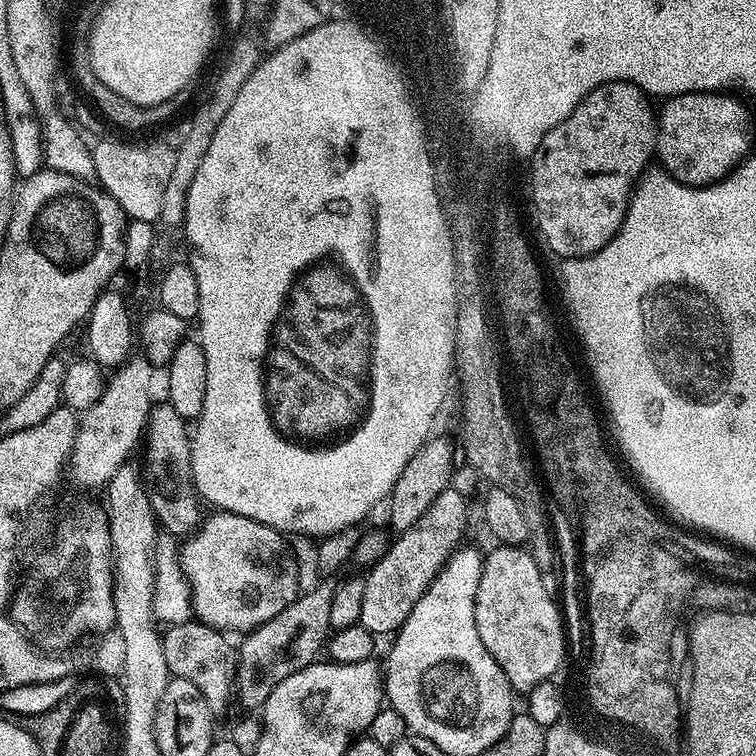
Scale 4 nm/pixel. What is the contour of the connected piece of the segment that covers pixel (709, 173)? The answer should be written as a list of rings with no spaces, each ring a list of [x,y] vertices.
[[[727,91],[683,92],[661,103],[664,105],[656,124],[656,152],[663,171],[684,184],[707,186],[728,175],[749,155],[752,116],[736,96]]]

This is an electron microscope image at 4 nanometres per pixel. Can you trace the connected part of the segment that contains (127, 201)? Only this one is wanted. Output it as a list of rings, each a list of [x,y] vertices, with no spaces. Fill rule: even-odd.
[[[100,140],[91,145],[95,183],[108,193],[129,221],[155,225],[162,214],[162,192],[175,162],[173,145],[127,144],[124,140]]]

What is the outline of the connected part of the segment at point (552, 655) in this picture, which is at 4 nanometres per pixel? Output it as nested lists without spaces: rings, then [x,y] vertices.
[[[500,544],[492,553],[484,556],[484,565],[478,578],[474,602],[474,622],[478,630],[478,638],[482,638],[482,646],[490,650],[494,662],[502,666],[513,689],[521,694],[531,692],[532,688],[542,683],[543,680],[552,680],[555,672],[560,668],[560,663],[566,660],[563,650],[566,635],[562,608],[557,601],[556,604],[552,601],[551,594],[544,588],[547,588],[546,582],[527,547]]]

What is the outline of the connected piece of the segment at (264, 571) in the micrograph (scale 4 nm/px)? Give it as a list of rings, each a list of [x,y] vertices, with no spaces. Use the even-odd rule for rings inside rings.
[[[219,510],[213,513],[213,516],[205,515],[199,527],[178,548],[180,568],[184,571],[188,588],[192,592],[192,611],[197,621],[208,624],[212,629],[219,629],[225,634],[247,634],[270,622],[276,614],[282,613],[286,606],[296,600],[302,592],[300,576],[296,573],[296,564],[292,561],[291,554],[288,553],[289,541],[285,533],[242,514]]]

